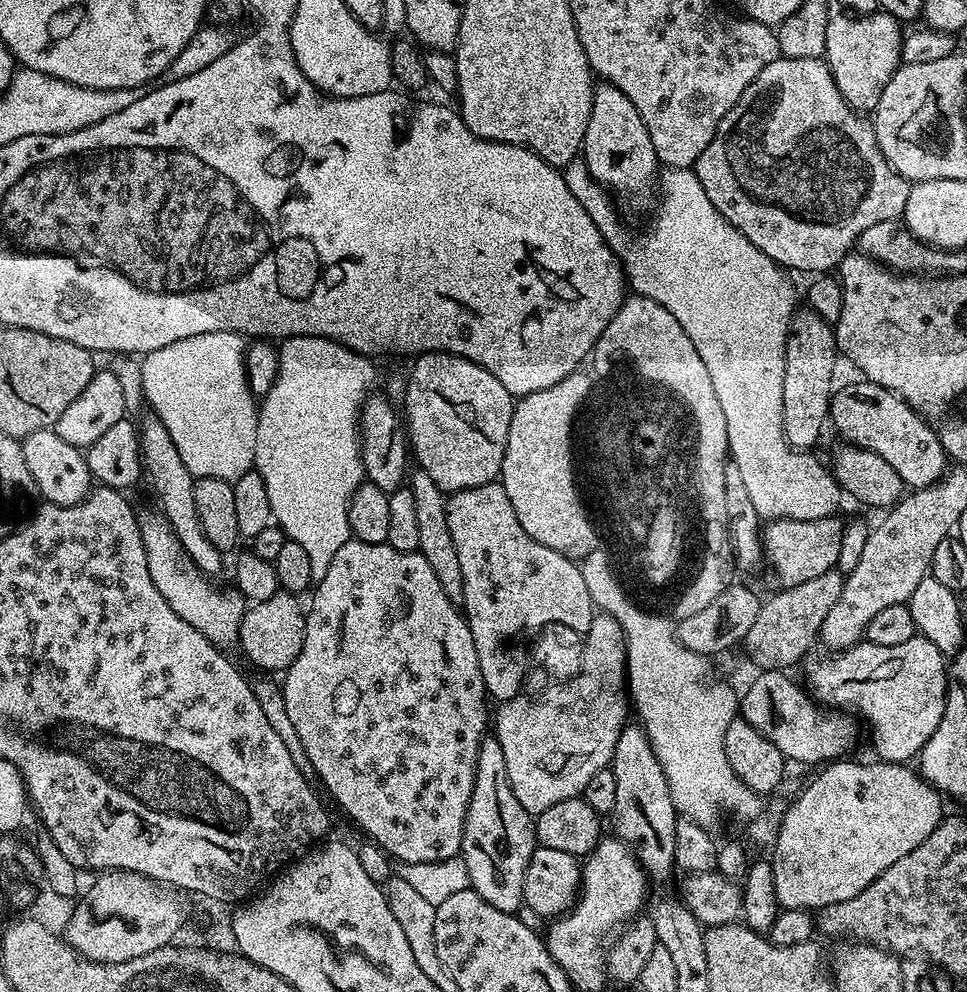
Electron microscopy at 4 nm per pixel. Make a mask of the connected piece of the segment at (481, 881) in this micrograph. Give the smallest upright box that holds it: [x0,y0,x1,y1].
[460,735,537,913]

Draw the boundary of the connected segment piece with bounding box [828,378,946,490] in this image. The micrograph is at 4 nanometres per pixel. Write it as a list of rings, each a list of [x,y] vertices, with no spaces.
[[[863,378],[857,379],[857,384],[848,384],[845,388],[837,387],[832,393],[832,403],[828,405],[828,414],[831,427],[836,427],[836,432],[841,436],[843,443],[848,446],[865,448],[885,462],[890,462],[894,470],[898,470],[898,478],[912,490],[930,487],[940,479],[946,471],[946,453],[940,445],[940,438],[935,427],[927,424],[925,417],[912,408],[900,396],[886,390],[877,384]]]

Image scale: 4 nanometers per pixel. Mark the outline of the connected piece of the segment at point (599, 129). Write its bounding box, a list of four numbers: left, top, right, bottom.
[582,82,658,216]

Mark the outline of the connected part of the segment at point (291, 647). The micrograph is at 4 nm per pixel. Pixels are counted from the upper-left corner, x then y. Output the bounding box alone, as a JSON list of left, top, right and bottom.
[237,590,306,673]

